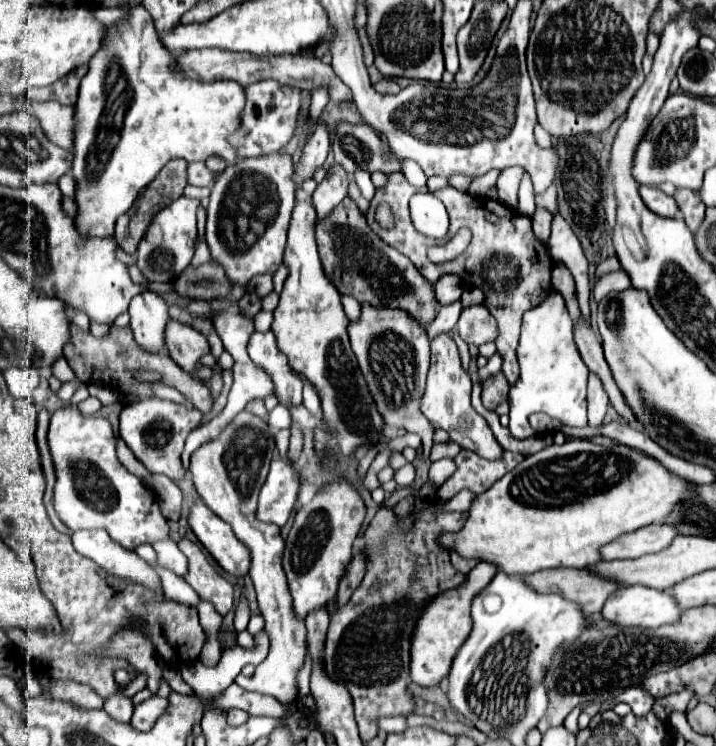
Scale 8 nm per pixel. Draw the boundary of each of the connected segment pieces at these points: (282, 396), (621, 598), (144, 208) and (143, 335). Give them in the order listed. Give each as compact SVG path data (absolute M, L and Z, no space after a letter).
M255 331L253 337L249 339L247 351L251 361L271 377L275 385L275 397L279 399L279 403L285 407L299 407L303 403L301 399L303 383L289 367L285 353L279 351L273 331L267 331L267 333Z
M629 585L629 587L621 587L617 589L617 593L613 593L613 597L609 597L609 601L605 603L605 609L601 611L605 619L609 619L615 625L621 627L663 627L663 625L673 625L681 619L681 607L677 603L677 599L669 593L669 591L659 591L659 589L651 589L645 585Z
M181 159L169 161L169 163L165 165L165 173L159 173L157 179L141 191L141 195L139 195L137 205L133 207L133 211L127 213L127 215L123 215L123 217L117 221L115 237L117 237L117 243L121 245L121 249L123 249L125 253L135 255L137 245L139 245L139 241L143 239L143 235L145 235L149 223L153 221L153 217L155 217L161 209L165 209L165 205L169 205L171 201L175 201L177 197L183 195L183 189L185 189L185 185L187 185L187 181L185 181L185 165L187 165L187 163L181 161Z
M145 291L131 299L129 315L131 315L131 329L137 339L137 343L151 351L163 351L165 343L165 323L169 319L167 303L161 295L155 295L151 291Z

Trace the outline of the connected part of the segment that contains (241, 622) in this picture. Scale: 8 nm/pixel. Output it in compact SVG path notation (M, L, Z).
M241 601L241 603L237 605L237 609L235 609L235 621L233 621L233 623L235 623L235 631L237 631L237 633L247 627L247 623L249 623L249 609L247 609L245 601Z

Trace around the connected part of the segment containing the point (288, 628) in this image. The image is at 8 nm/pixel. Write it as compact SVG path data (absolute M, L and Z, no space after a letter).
M241 411L233 423L211 443L199 447L191 455L191 473L193 483L205 505L217 513L225 523L231 525L237 539L251 553L249 577L257 591L257 601L261 615L265 617L265 629L271 639L271 649L267 659L257 665L253 677L239 675L237 685L249 691L259 691L273 695L281 703L289 703L297 697L297 669L303 665L305 657L305 621L295 615L293 599L287 587L287 577L283 571L283 539L279 527L257 519L257 499L259 491L267 479L269 463L273 457L275 439L269 431L267 419L253 417L247 411Z

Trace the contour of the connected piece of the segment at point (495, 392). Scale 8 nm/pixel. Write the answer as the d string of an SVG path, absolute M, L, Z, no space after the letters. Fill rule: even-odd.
M501 371L491 375L491 377L487 377L483 381L483 393L481 393L485 409L495 409L503 399L507 399L509 387L511 385L509 385L507 377L501 377Z

